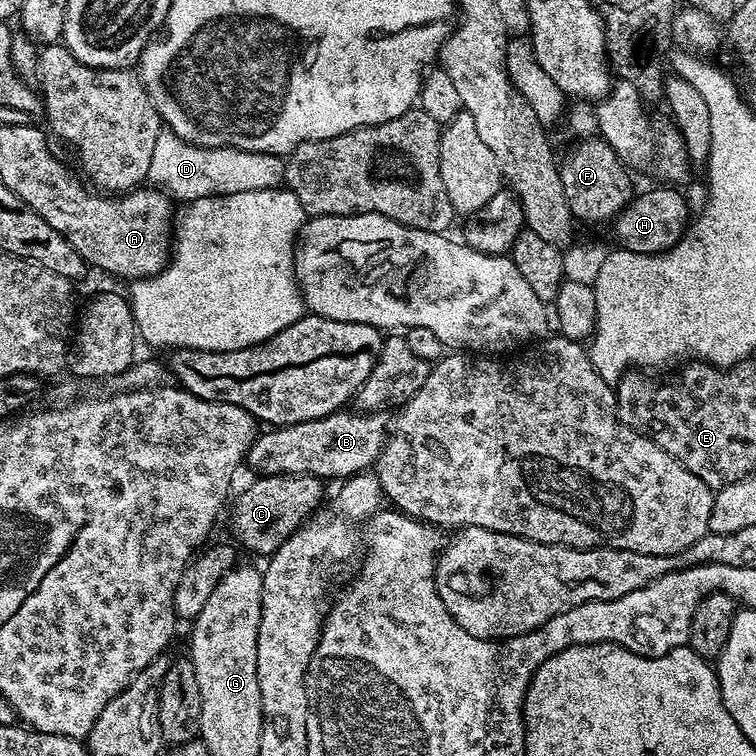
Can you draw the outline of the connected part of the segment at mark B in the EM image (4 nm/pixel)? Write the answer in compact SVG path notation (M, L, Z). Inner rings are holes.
M341 410L332 412L326 418L318 418L310 422L272 426L261 431L252 441L246 453L246 464L256 471L257 477L262 476L318 476L329 478L333 476L336 482L343 481L349 476L355 476L365 470L371 469L380 457L384 448L384 441L390 431L389 421L384 421L385 413L365 412L363 410Z

